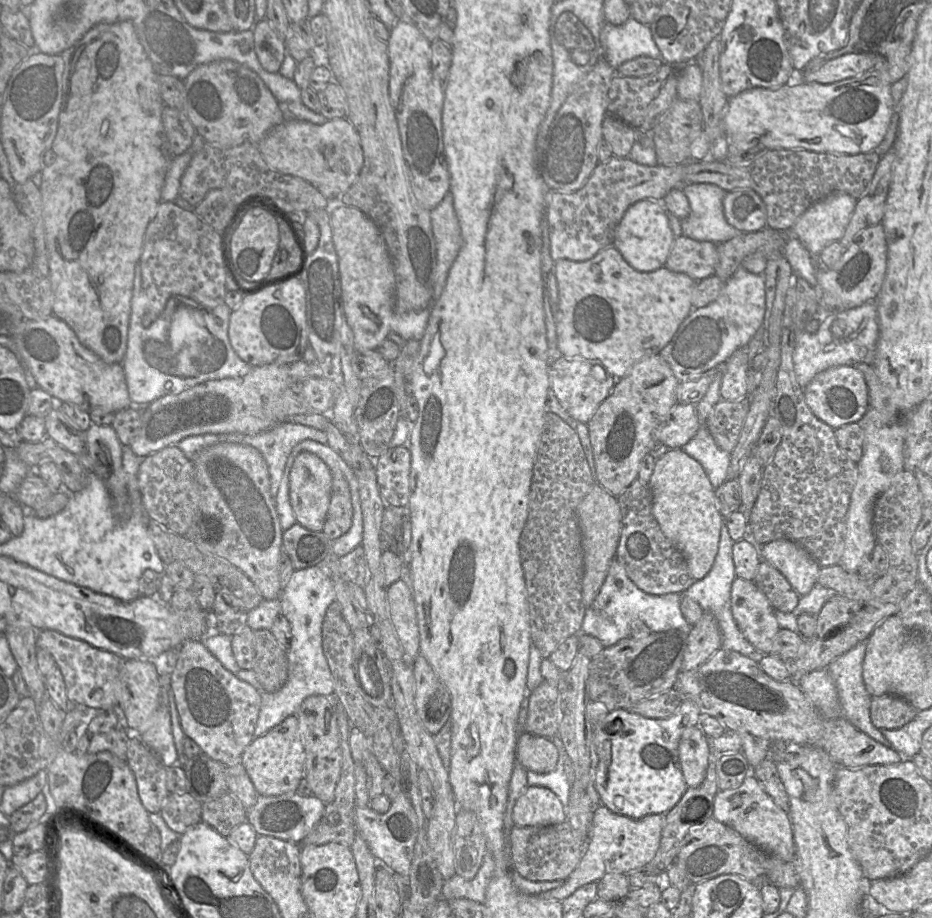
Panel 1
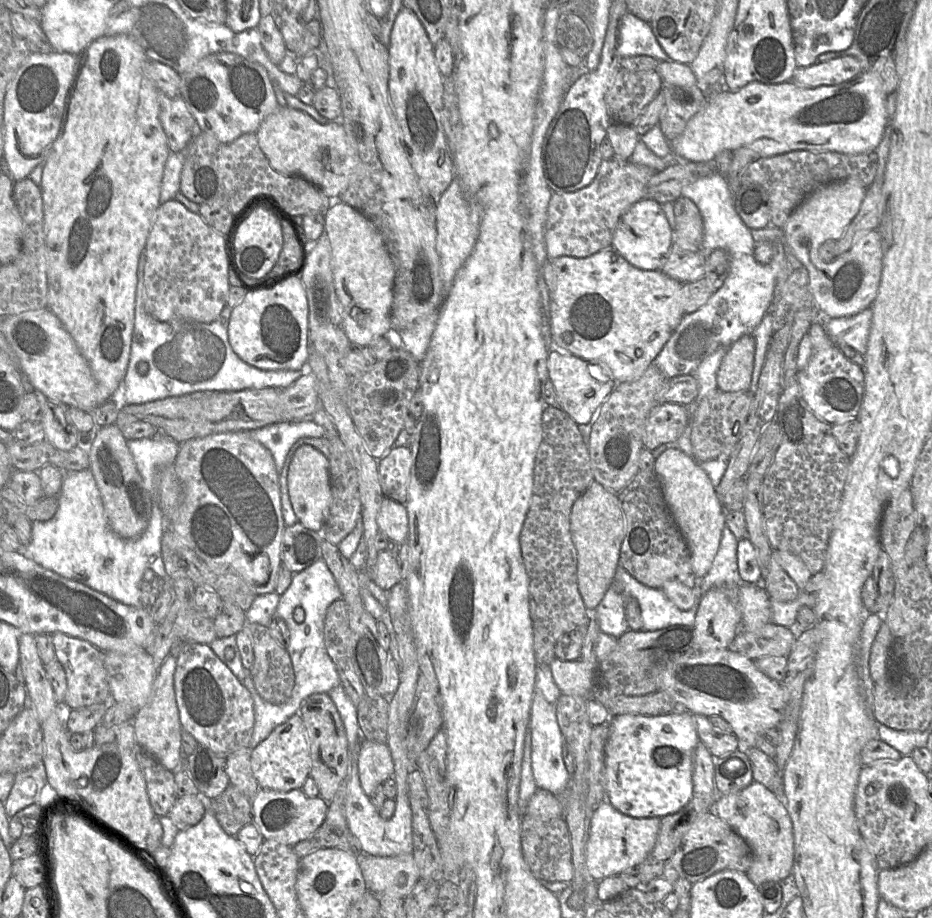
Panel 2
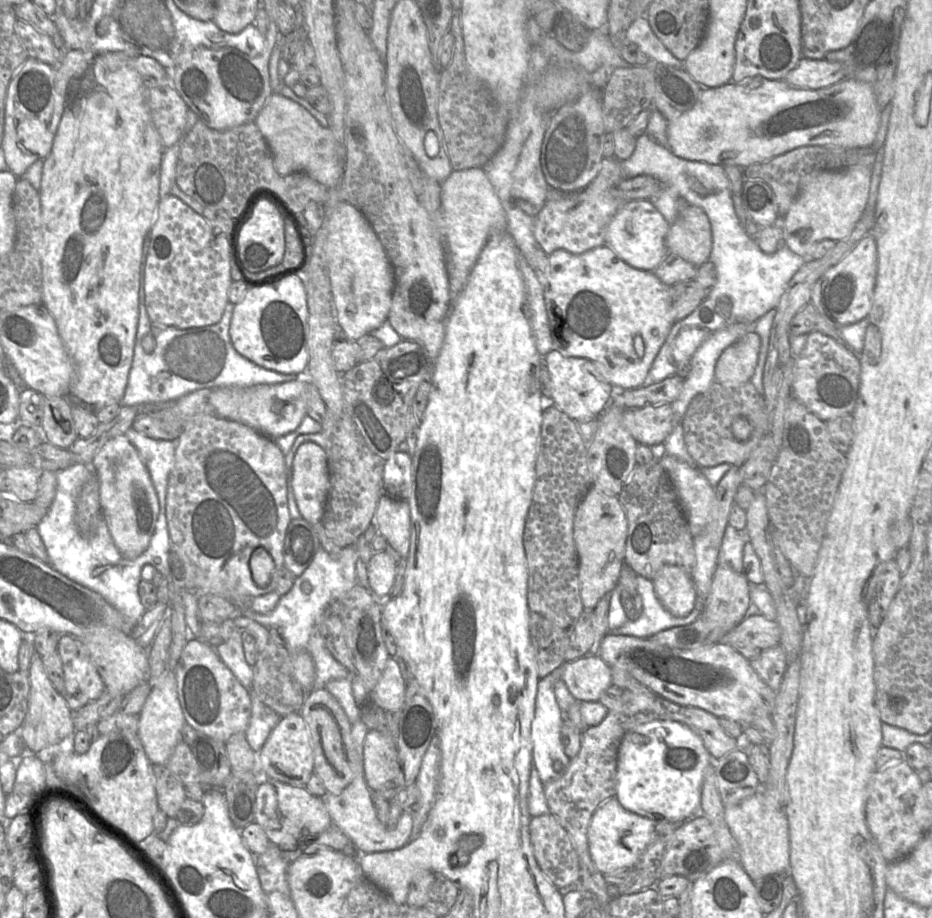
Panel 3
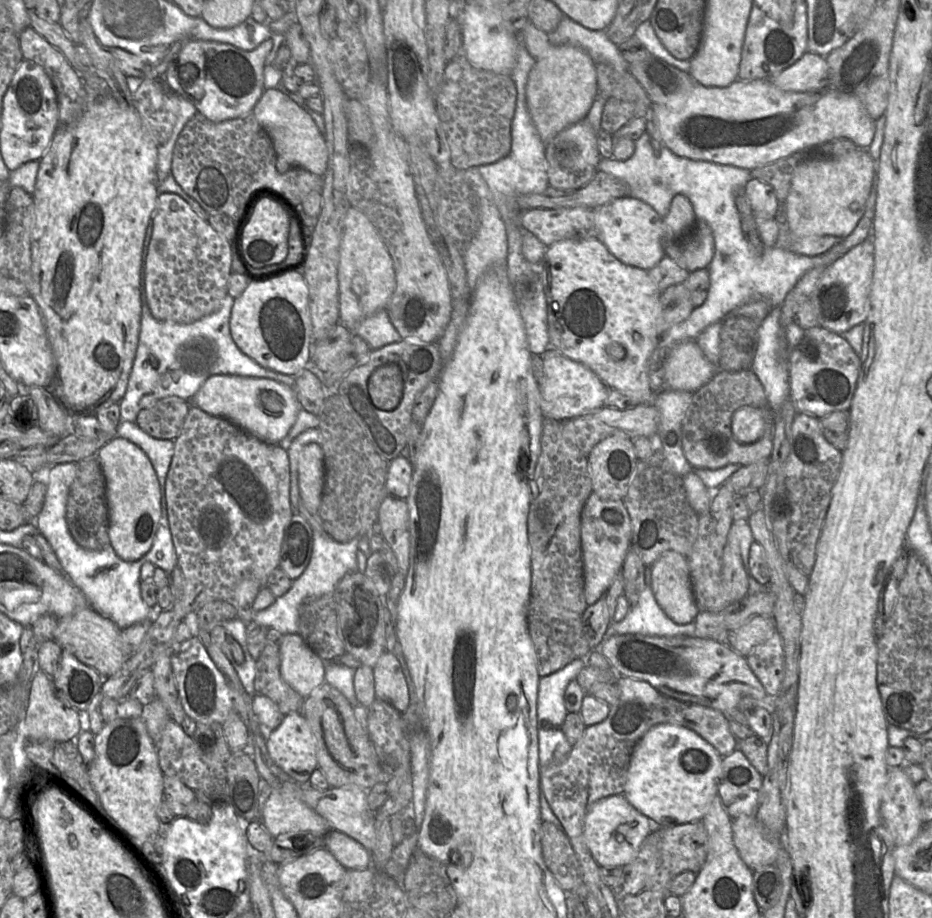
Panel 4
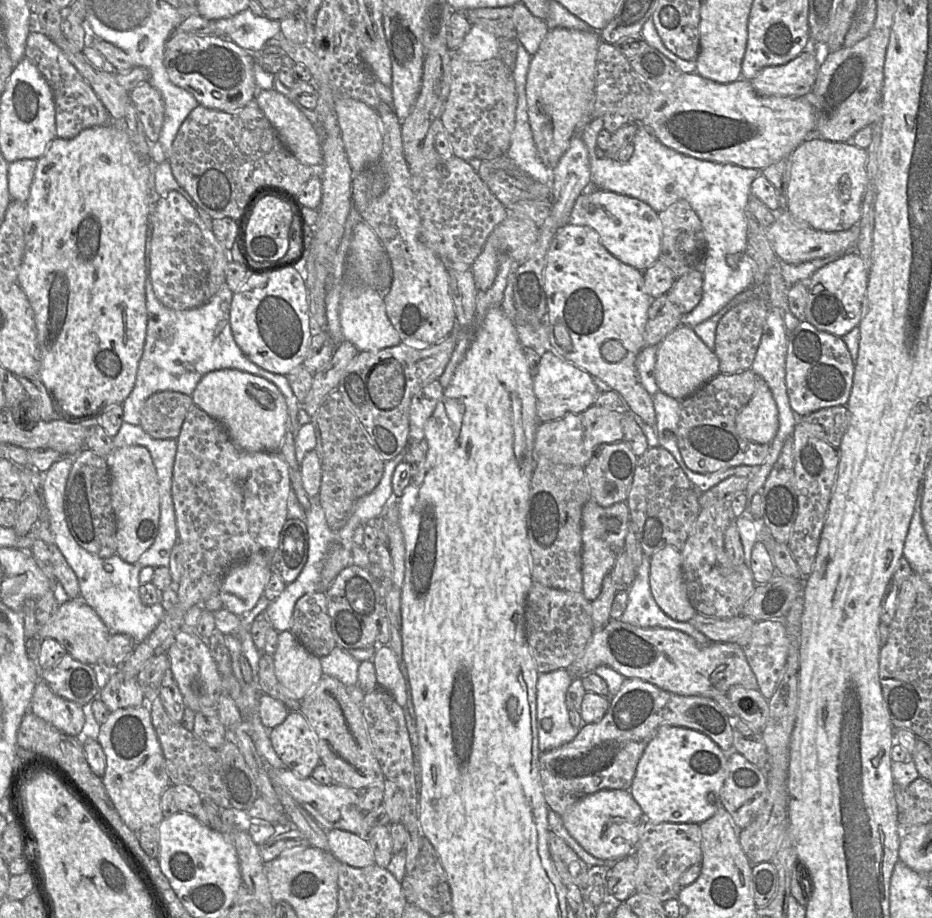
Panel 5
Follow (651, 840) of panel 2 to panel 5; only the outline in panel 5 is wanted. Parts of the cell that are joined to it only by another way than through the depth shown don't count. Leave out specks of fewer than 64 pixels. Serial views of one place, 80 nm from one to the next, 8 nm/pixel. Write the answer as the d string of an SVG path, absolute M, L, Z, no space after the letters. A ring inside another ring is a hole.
M603 789L573 804L562 816L563 825L579 845L602 860L619 860L635 848L644 829L642 809L629 790Z

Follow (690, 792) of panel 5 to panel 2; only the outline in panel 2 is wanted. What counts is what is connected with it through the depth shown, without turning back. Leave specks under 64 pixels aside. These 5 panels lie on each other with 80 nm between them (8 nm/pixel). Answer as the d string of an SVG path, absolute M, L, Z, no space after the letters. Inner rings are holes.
M678 707L676 710L657 716L639 715L639 714L621 714L609 719L609 736L605 745L605 763L604 763L604 788L606 800L619 812L633 818L662 818L674 814L683 808L693 796L692 785L692 755L694 749L699 743L694 714L688 710Z

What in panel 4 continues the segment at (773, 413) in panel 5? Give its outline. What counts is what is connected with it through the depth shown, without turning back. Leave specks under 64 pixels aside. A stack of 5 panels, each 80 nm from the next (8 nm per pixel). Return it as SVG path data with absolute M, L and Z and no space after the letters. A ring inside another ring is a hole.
M743 406L731 418L731 431L736 441L742 444L753 443L762 437L766 429L763 412L759 408Z

